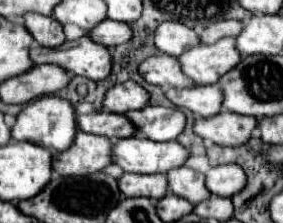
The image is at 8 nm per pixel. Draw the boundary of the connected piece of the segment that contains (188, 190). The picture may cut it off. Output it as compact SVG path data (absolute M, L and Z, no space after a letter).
M185 165L175 169L175 171L169 171L167 179L169 179L171 193L175 193L177 197L187 199L193 205L197 205L197 203L211 197L211 193L205 187L205 175L193 171L193 169L185 167Z

